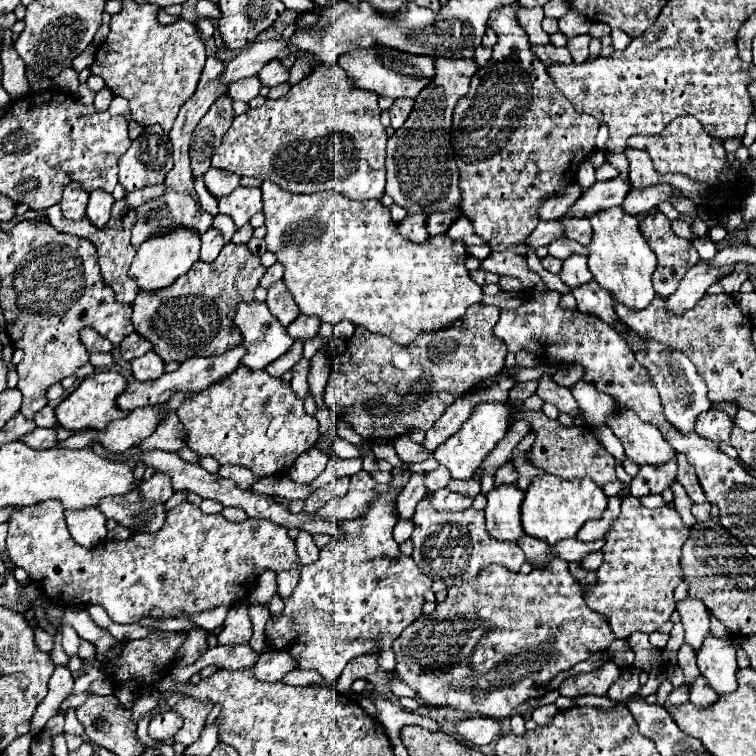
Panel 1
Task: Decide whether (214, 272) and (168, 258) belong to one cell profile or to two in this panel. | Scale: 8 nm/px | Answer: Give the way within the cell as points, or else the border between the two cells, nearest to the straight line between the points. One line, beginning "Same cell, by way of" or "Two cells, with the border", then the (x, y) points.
Two cells, with the border (139, 291), (153, 294), (158, 290), (163, 290), (165, 287), (172, 286), (181, 275), (187, 274), (192, 269), (192, 266), (200, 260)

